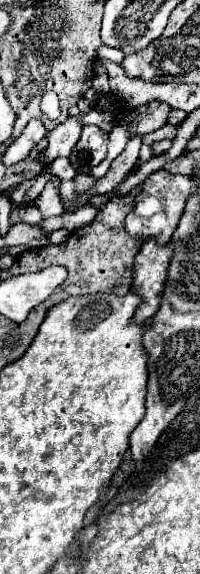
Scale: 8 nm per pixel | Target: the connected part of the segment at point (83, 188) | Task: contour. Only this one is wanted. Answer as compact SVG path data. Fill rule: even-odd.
M78 173L76 177L74 177L74 183L76 183L76 193L88 193L92 187L94 187L94 183L96 183L98 179L96 177L92 177L92 175L82 175L82 173Z

